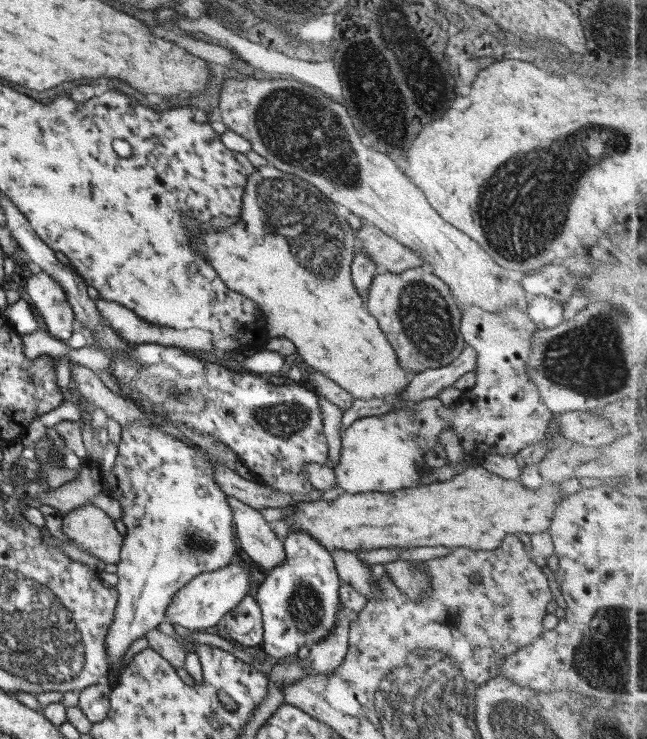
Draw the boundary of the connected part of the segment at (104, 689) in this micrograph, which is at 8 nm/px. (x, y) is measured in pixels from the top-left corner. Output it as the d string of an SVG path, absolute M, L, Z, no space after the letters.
M103 681L79 692L77 706L90 722L97 723L108 716L111 687L107 681Z

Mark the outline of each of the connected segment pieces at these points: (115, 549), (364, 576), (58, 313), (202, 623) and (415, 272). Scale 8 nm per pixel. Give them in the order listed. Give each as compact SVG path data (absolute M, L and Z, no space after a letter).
M90 504L67 512L62 515L62 532L105 564L119 563L124 536L116 529L113 518L110 518L105 510Z
M336 549L330 553L341 580L355 588L368 601L374 600L374 597L382 597L379 581L375 581L370 573L371 566L361 560L356 552Z
M36 267L32 275L21 282L26 287L31 306L44 322L45 332L66 343L73 333L75 314L64 289L47 272Z
M238 561L217 571L206 572L190 580L188 584L176 591L174 600L166 610L166 621L190 631L216 626L226 613L230 613L240 602L249 595L250 566Z
M412 267L400 274L378 271L364 304L378 321L400 366L412 373L448 365L465 348L460 330L462 309L454 301L450 287L426 267Z

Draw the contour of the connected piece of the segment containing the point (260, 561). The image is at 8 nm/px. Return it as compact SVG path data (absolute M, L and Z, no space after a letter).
M229 496L226 502L232 509L236 540L254 564L268 570L285 561L283 538L279 538L259 510Z

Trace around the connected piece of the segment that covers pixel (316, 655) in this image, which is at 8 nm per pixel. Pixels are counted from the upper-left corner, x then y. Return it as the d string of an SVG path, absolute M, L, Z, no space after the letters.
M340 603L336 627L332 629L332 633L328 637L324 637L316 645L312 645L309 658L312 663L311 670L316 675L328 675L328 673L336 671L336 667L345 660L351 622L345 610L346 608Z

